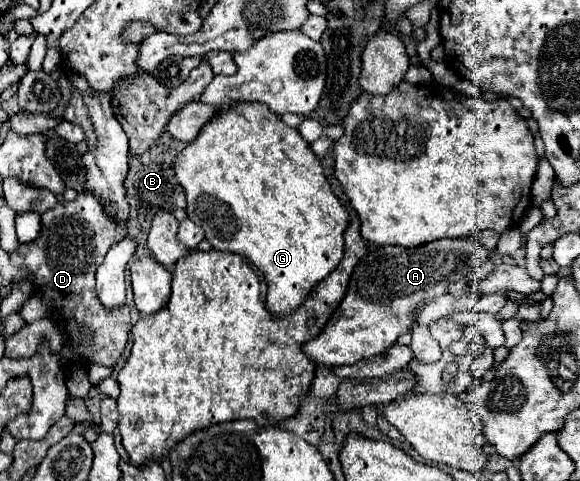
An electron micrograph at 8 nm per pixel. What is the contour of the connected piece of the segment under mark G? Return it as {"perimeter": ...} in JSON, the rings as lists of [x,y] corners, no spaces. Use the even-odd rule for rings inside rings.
{"perimeter":[[[237,104],[229,110],[221,110],[221,114],[215,116],[209,124],[205,124],[201,134],[193,142],[189,142],[189,146],[177,156],[175,174],[177,174],[179,184],[187,192],[187,216],[193,222],[197,222],[197,226],[201,226],[205,230],[205,238],[209,240],[209,244],[219,252],[235,252],[235,254],[245,256],[249,262],[253,262],[263,272],[265,282],[267,282],[265,304],[267,304],[267,310],[271,310],[271,314],[275,314],[277,318],[285,318],[285,314],[299,308],[299,304],[303,304],[311,296],[311,290],[339,266],[339,262],[343,258],[343,246],[345,246],[343,234],[349,226],[349,210],[333,194],[329,178],[325,176],[317,156],[309,150],[309,144],[301,138],[301,134],[295,128],[289,128],[287,124],[283,124],[279,116],[275,118],[275,114],[267,106],[263,106],[263,104]]]}

